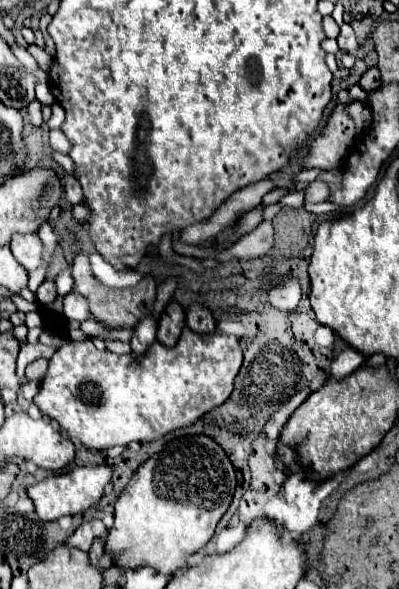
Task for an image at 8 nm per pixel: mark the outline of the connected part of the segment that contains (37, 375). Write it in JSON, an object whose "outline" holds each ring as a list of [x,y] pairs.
{"outline":[[[44,358],[34,360],[34,362],[28,364],[28,368],[26,368],[26,378],[40,382],[40,380],[44,378],[44,374],[46,374],[46,368],[48,368],[48,362],[46,362]]]}

